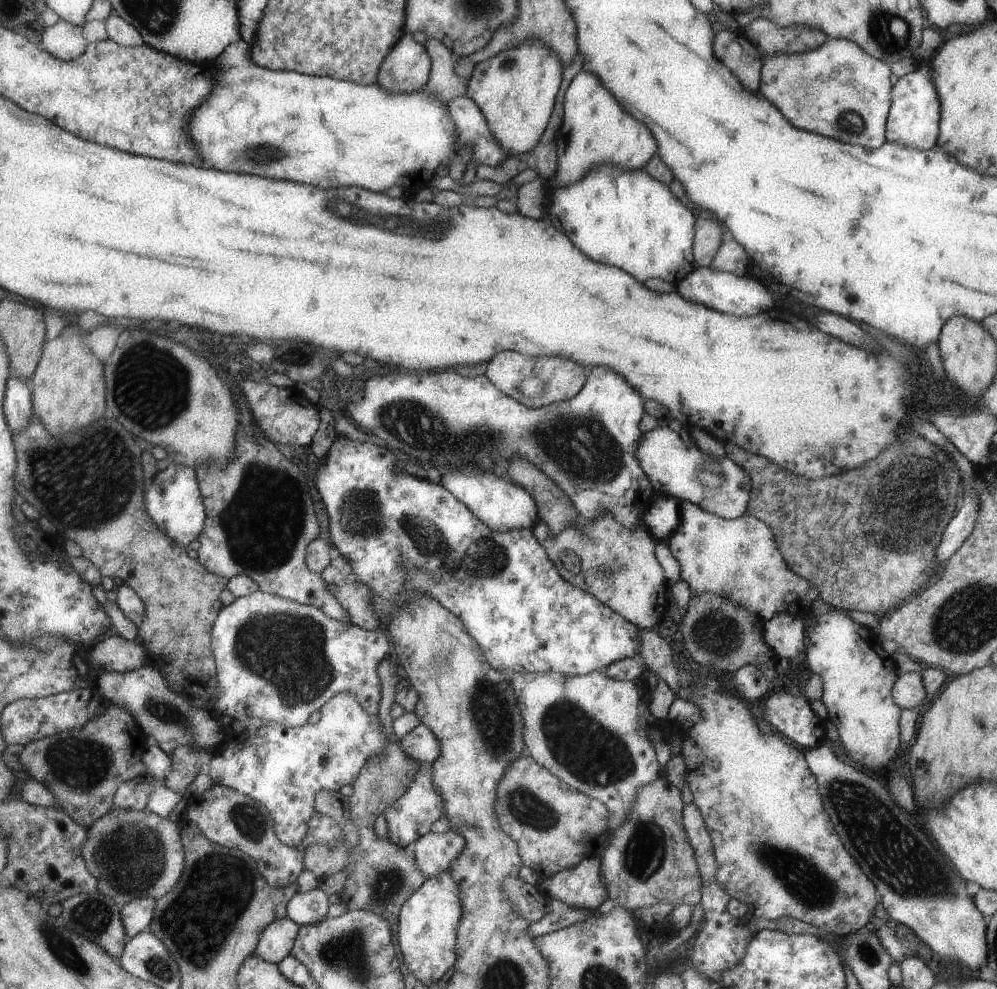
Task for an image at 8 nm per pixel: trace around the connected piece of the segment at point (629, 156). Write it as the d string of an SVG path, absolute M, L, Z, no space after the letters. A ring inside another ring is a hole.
M581 69L565 90L563 118L556 131L556 169L548 180L548 191L579 182L597 164L612 164L619 170L643 169L657 150L649 128L631 118L605 88L595 86L597 78Z

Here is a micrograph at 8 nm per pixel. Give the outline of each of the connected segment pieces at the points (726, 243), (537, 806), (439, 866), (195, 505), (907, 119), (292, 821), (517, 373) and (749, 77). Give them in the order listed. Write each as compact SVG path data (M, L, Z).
M726 236L721 240L721 246L717 248L716 256L709 266L717 272L729 272L733 276L744 276L748 273L747 262L750 264L744 248L733 238Z
M528 754L519 755L505 769L496 786L495 810L500 828L517 840L521 862L539 878L575 867L588 856L601 855L608 844L608 809L601 801L569 788Z
M449 829L443 833L433 833L423 835L411 844L410 851L417 863L417 868L423 872L423 876L437 876L443 871L450 869L455 856L463 851L464 838L457 832Z
M171 462L164 470L158 471L145 491L145 510L151 522L163 531L175 544L185 548L189 542L197 539L203 530L205 510L195 476L195 469L179 466Z
M920 61L915 70L897 78L891 91L891 106L885 124L885 140L901 146L911 146L917 150L929 150L936 145L940 130L940 104L936 85L931 80L929 61Z
M339 692L339 694L332 696L323 706L320 707L319 720L315 724L305 723L303 726L290 727L281 724L269 722L265 726L247 727L242 733L229 733L225 740L219 746L219 752L213 753L211 760L208 762L205 769L205 773L213 785L227 786L237 792L244 793L245 796L250 796L253 800L257 800L265 806L271 813L272 819L275 821L275 833L279 837L281 844L285 846L297 846L304 839L304 836L308 834L308 822L312 818L313 812L315 812L315 798L320 791L338 791L343 784L352 784L354 777L359 772L359 769L371 758L371 756L377 756L385 750L385 732L381 728L381 722L377 720L377 716L369 716L367 712L361 707L361 704L357 702L357 698L353 698L351 694L347 692Z
M499 352L485 365L484 375L501 392L531 409L572 398L581 390L587 378L585 368L581 368L577 362L571 362L569 358L555 358L555 356L543 356L533 360L517 352Z
M723 28L715 35L713 52L717 52L717 60L725 64L747 92L758 90L762 56L748 37L742 32Z

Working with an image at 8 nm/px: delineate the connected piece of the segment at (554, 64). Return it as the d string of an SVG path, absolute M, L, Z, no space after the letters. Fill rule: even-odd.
M525 40L515 48L507 48L501 50L496 55L490 56L481 62L475 63L472 75L466 82L465 96L473 100L484 113L485 120L488 121L489 132L493 133L493 138L497 140L499 148L508 154L508 156L525 155L531 150L533 144L537 144L545 122L551 114L553 108L553 96L557 92L557 88L561 86L561 64L559 58L555 56L555 52L551 52L541 40Z

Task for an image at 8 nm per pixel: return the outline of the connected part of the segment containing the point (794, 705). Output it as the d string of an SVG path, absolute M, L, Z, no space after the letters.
M768 692L767 698L761 702L761 718L781 732L783 736L787 736L791 742L801 746L801 748L809 749L819 746L825 738L824 722L813 714L809 701L806 697L792 696L789 692Z

